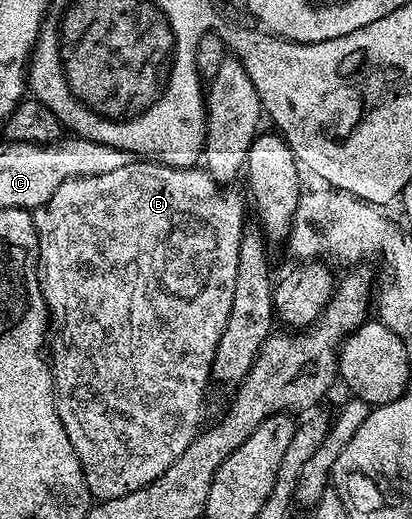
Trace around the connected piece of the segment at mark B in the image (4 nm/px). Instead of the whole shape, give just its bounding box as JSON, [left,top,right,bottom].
[32,159,247,501]

